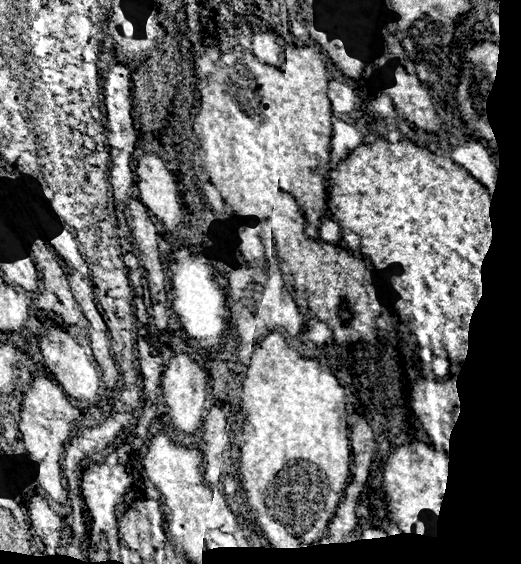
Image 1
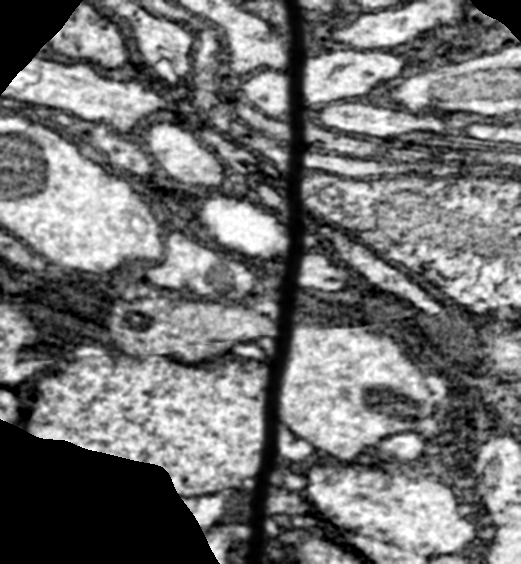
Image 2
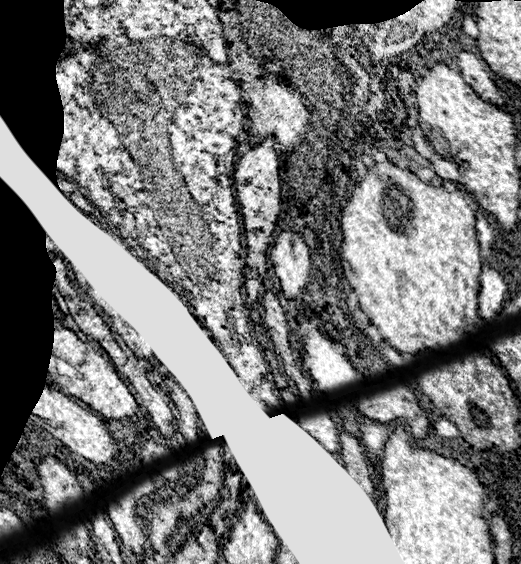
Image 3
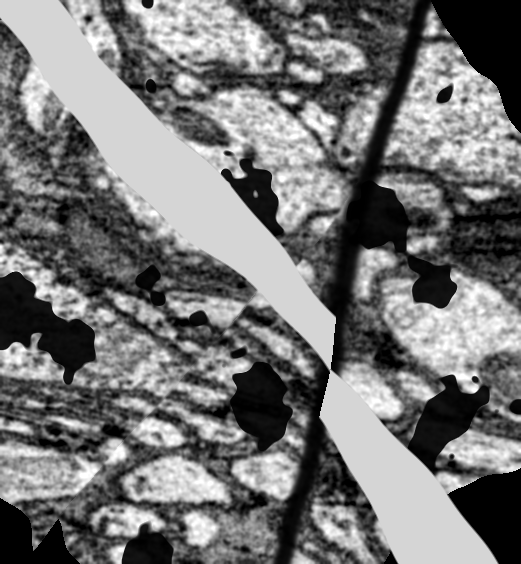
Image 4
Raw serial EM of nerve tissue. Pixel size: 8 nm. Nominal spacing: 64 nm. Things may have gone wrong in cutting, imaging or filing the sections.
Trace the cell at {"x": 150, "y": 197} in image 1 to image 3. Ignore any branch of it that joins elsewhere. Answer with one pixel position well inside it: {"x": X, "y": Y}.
{"x": 290, "y": 254}

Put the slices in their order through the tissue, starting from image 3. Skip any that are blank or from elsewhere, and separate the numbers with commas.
3, 1, 2, 4

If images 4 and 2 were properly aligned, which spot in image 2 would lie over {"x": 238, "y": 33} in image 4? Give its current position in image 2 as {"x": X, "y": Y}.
{"x": 364, "y": 510}

